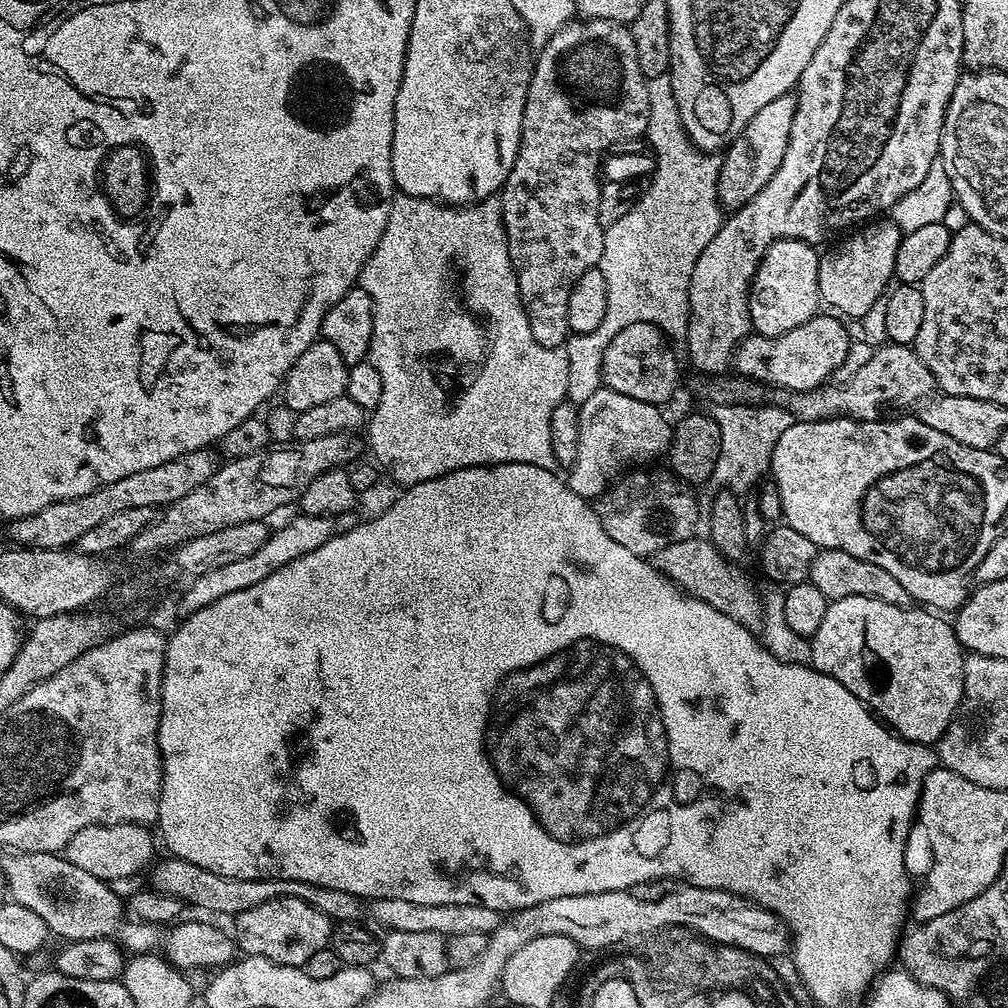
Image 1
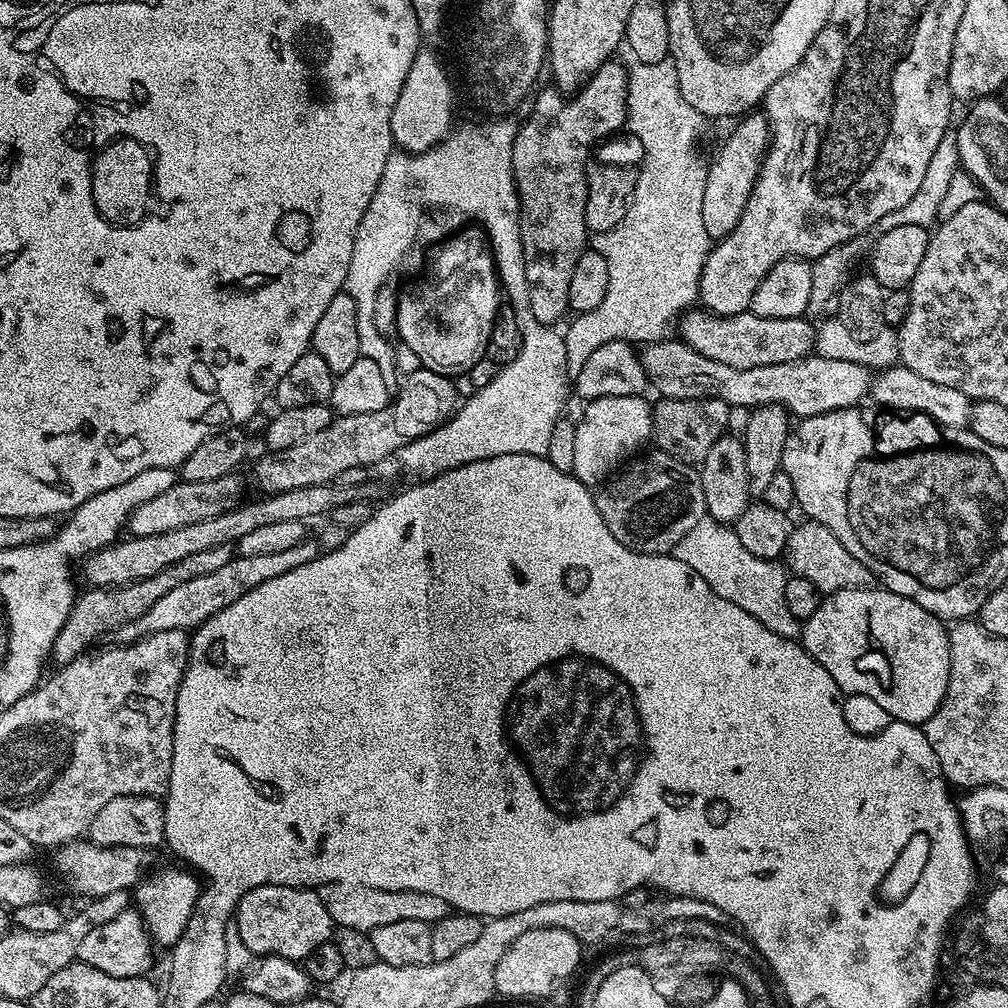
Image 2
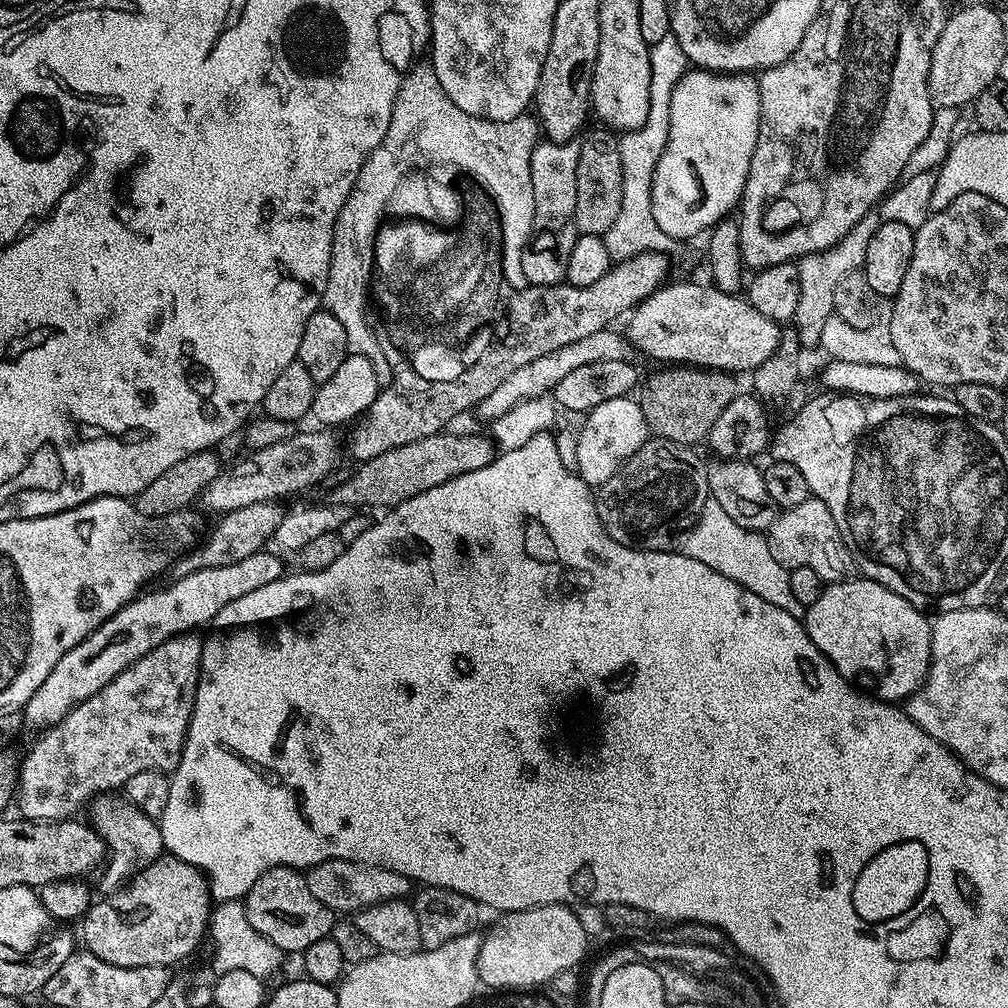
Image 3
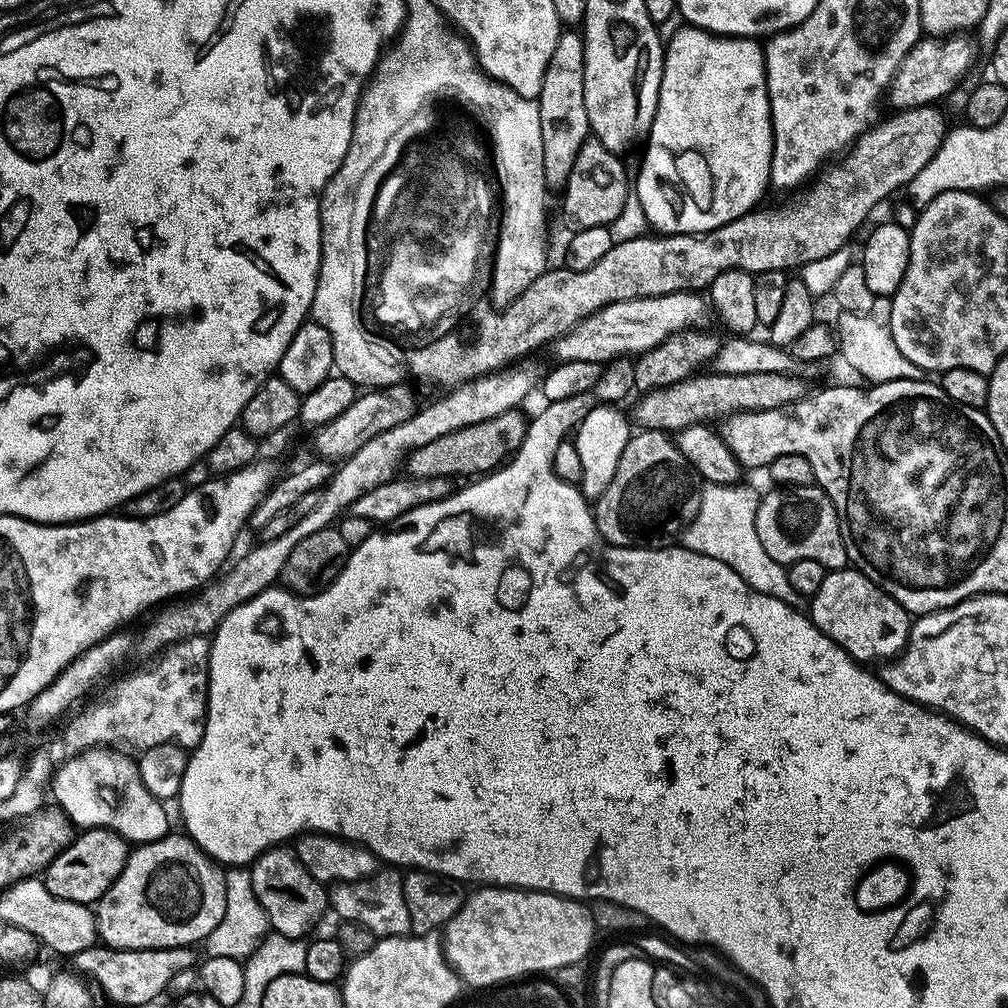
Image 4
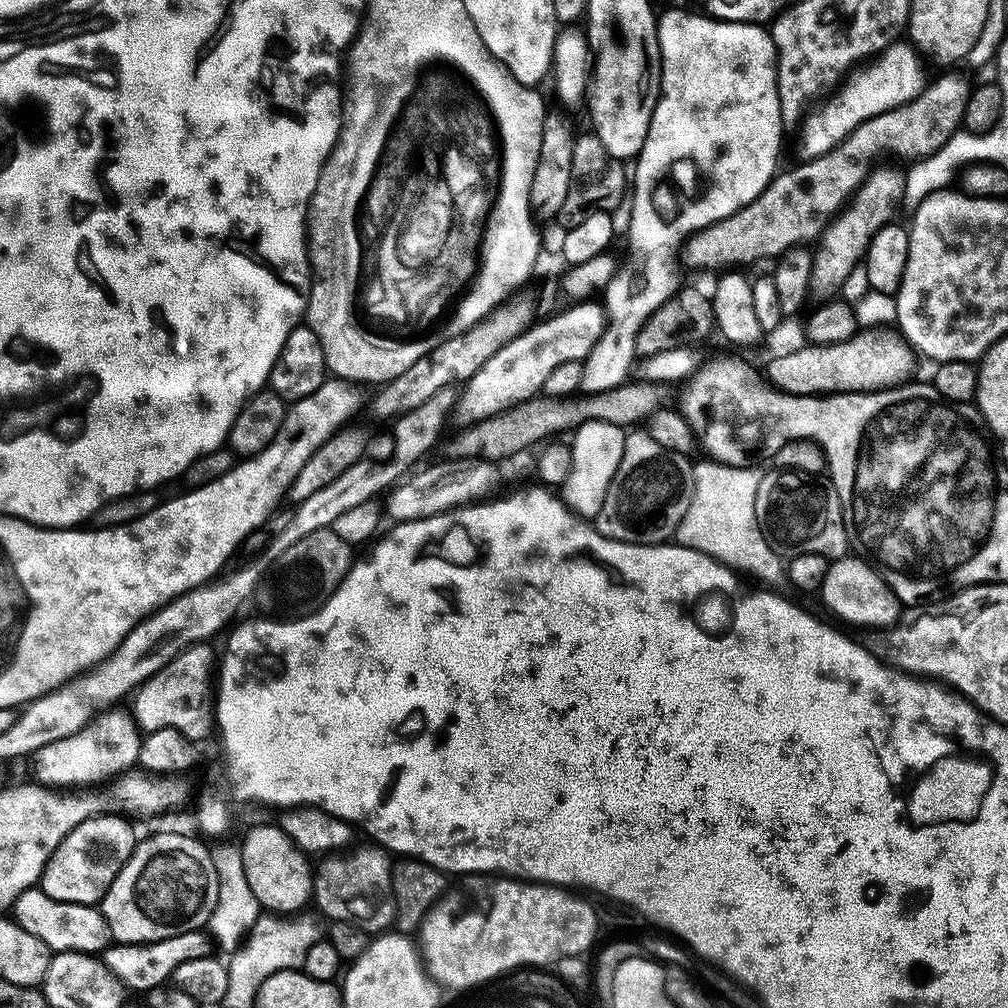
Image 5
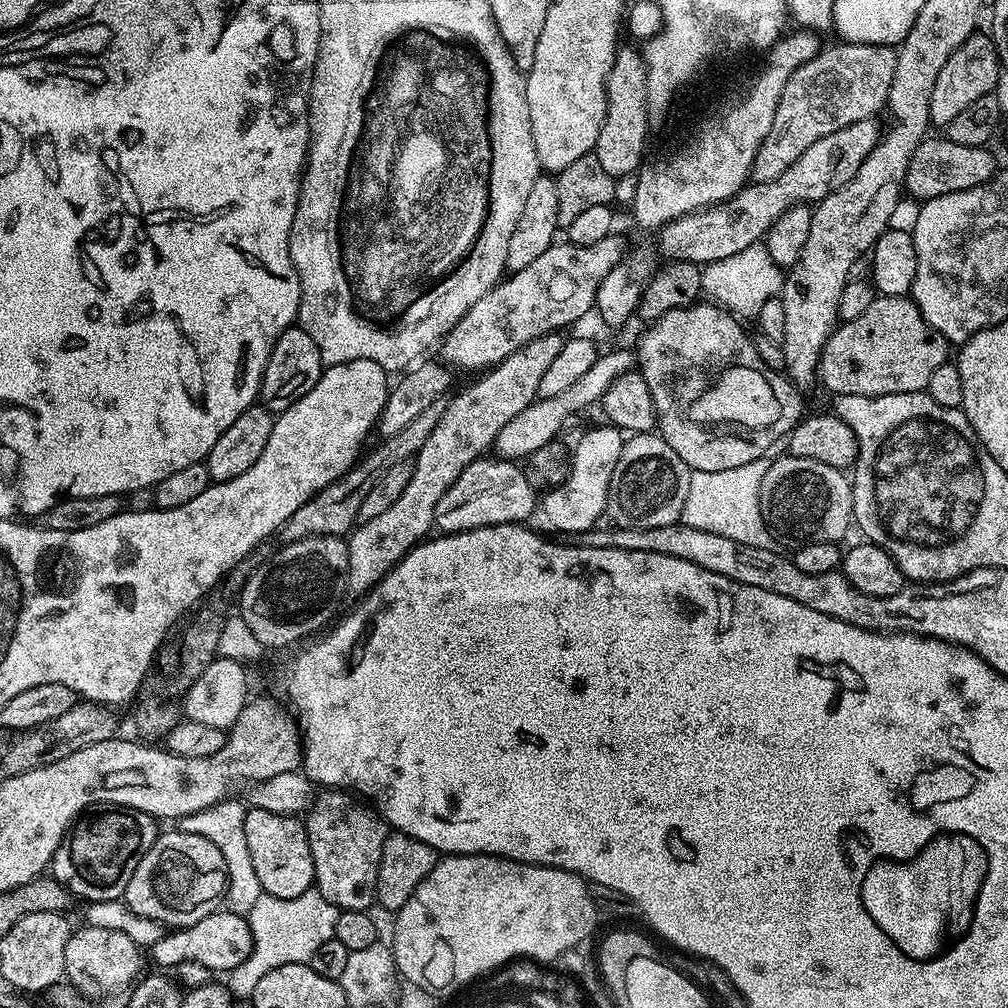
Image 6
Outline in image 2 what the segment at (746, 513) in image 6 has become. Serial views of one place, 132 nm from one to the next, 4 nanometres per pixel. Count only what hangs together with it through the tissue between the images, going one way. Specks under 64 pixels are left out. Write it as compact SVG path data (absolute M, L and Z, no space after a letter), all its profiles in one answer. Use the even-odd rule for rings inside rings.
M705 518L678 542L674 554L690 570L707 582L719 596L734 602L734 606L742 606L746 614L758 618L774 634L782 634L782 638L796 640L802 632L802 621L790 614L790 606L786 606L786 582L788 576L785 569L775 560L754 558L742 542L738 542L738 534L729 525L714 519Z

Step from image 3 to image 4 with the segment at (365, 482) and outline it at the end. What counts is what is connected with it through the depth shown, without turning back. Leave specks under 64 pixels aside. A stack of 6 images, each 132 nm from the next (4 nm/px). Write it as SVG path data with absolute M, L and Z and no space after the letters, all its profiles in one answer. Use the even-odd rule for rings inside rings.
M511 408L506 414L498 414L498 418L486 418L486 422L474 422L474 426L462 426L462 430L434 438L434 442L427 446L418 446L418 450L406 457L407 475L413 480L448 480L452 476L479 478L496 471L522 446L526 427L526 416L522 413Z

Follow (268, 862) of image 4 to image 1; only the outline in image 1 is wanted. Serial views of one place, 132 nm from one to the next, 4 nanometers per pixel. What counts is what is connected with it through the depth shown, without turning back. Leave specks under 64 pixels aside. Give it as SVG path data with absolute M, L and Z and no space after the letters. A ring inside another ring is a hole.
M279 896L270 902L262 902L262 906L254 906L254 910L235 916L234 924L234 940L243 955L270 958L270 962L295 968L301 967L317 950L329 947L334 927L334 921L322 914L322 910L293 896Z

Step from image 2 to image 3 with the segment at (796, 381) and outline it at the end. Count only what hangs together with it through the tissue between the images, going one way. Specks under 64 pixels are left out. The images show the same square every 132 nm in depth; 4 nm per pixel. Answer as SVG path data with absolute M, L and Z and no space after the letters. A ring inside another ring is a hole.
M611 327L598 330L598 334L589 334L587 338L581 338L578 342L570 342L570 346L562 346L562 350L554 350L542 358L534 358L534 362L526 362L526 366L518 366L508 374L504 382L499 383L499 387L491 391L485 400L479 404L478 413L485 422L491 422L502 418L514 406L518 406L527 400L533 400L536 396L542 396L555 390L558 382L566 378L577 366L586 366L589 362L622 362L631 361L634 356L634 349L623 335L612 332Z

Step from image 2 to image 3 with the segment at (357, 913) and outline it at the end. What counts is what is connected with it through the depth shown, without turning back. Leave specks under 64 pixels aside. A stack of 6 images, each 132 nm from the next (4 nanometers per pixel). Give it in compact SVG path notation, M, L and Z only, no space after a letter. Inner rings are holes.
M327 860L307 869L306 875L310 894L314 894L314 898L318 898L318 902L322 902L333 914L355 914L363 908L369 908L387 900L403 900L414 888L413 881L394 870L370 868L349 860Z

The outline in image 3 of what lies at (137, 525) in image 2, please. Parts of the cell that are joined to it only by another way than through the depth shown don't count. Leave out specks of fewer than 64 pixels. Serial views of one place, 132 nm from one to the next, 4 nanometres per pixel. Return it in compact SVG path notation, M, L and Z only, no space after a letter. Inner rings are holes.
M300 432L297 436L296 433L290 434L287 439L278 442L275 446L266 446L266 450L257 452L249 451L248 456L242 457L237 464L232 464L229 468L227 465L218 474L218 478L214 478L210 486L206 486L199 496L198 504L208 512L223 514L230 510L242 510L242 506L254 506L254 502L283 501L283 496L296 496L299 492L304 492L307 488L322 483L335 470L336 463L340 460L340 450L342 454L341 445L339 448L335 438L328 432Z

